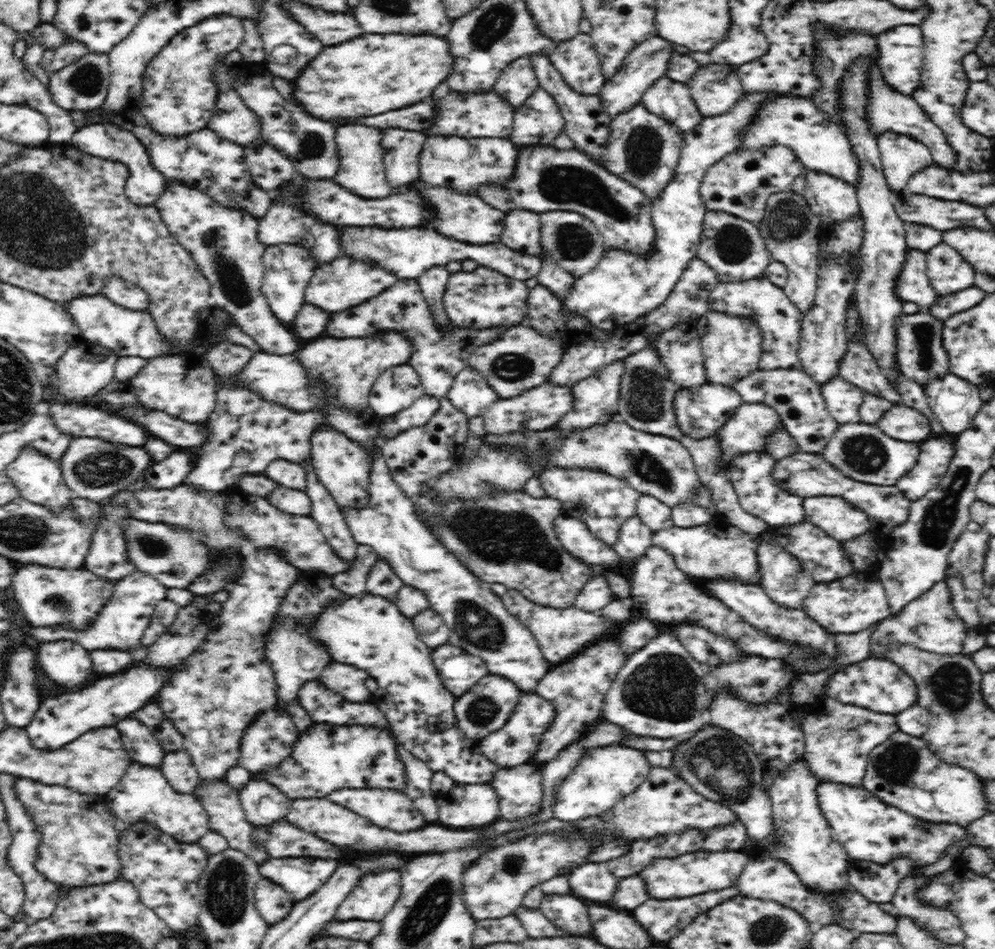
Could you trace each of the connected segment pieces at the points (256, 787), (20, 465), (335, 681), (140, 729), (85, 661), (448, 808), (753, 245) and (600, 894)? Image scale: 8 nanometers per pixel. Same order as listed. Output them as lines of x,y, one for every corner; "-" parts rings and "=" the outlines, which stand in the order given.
252,779
239,790
246,820
257,826
268,826
286,818
292,801
273,784
=
26,446
22,448
22,452
18,454
18,458
14,459
4,470
4,474
10,477
10,480
19,490
19,496
32,504
39,504
51,510
54,514
62,512
68,506
71,499
76,498
74,490
65,483
60,462
46,458
44,454
40,454
39,450
=
333,661
334,664
330,664
320,680
334,692
342,694
346,700
350,702
366,702
370,700
370,692
366,690
366,684
364,680
368,678
368,674
364,670
358,670
354,666
348,666
348,664
338,664
=
126,717
119,720
115,727
122,735
126,753
133,762
159,769
166,752
162,751
158,739
140,721
=
69,640
44,642
38,648
37,662
56,684
72,690
87,687
92,676
92,659
81,644
=
458,784
447,793
446,800
438,802
440,816
438,824
450,824
454,828
472,828
468,824
490,824
498,818
498,798
490,784
=
707,211
696,257
708,263
720,283
751,280
765,275
772,262
756,224
722,211
=
604,862
582,864
570,872
568,880
570,880
570,888
574,894
594,900
594,902
608,902
618,886
618,878
610,874

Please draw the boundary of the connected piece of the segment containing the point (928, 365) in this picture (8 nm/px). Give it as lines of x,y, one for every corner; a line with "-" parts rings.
917,312
903,315
897,323
896,356
900,371
906,378
917,382
920,386
928,386
928,382
946,376
949,372
948,351
942,346
942,322
930,313

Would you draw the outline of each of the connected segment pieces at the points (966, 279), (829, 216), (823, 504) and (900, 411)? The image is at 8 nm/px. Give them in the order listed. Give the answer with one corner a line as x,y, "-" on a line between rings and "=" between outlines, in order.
940,244
928,250
927,276
930,285
937,294
954,294
958,290
974,286
974,270
972,266
948,244
=
813,170
805,172
805,179
806,186
803,197
810,210
820,217
823,227
829,227
830,224
845,221
847,218
862,217
856,187
835,176
=
806,498
803,507
808,522
840,542
868,532
873,521
863,510
850,506
842,498
=
892,405
875,425
886,436
902,442
926,440
932,434
927,417
908,406

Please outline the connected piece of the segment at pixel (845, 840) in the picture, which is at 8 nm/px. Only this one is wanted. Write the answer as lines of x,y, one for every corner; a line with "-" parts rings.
819,782
816,794
819,808
829,822
834,837
851,860
886,864
896,858
909,858
914,869
921,868
938,862
948,846
967,838
964,827
923,821
894,806
886,805
863,786

